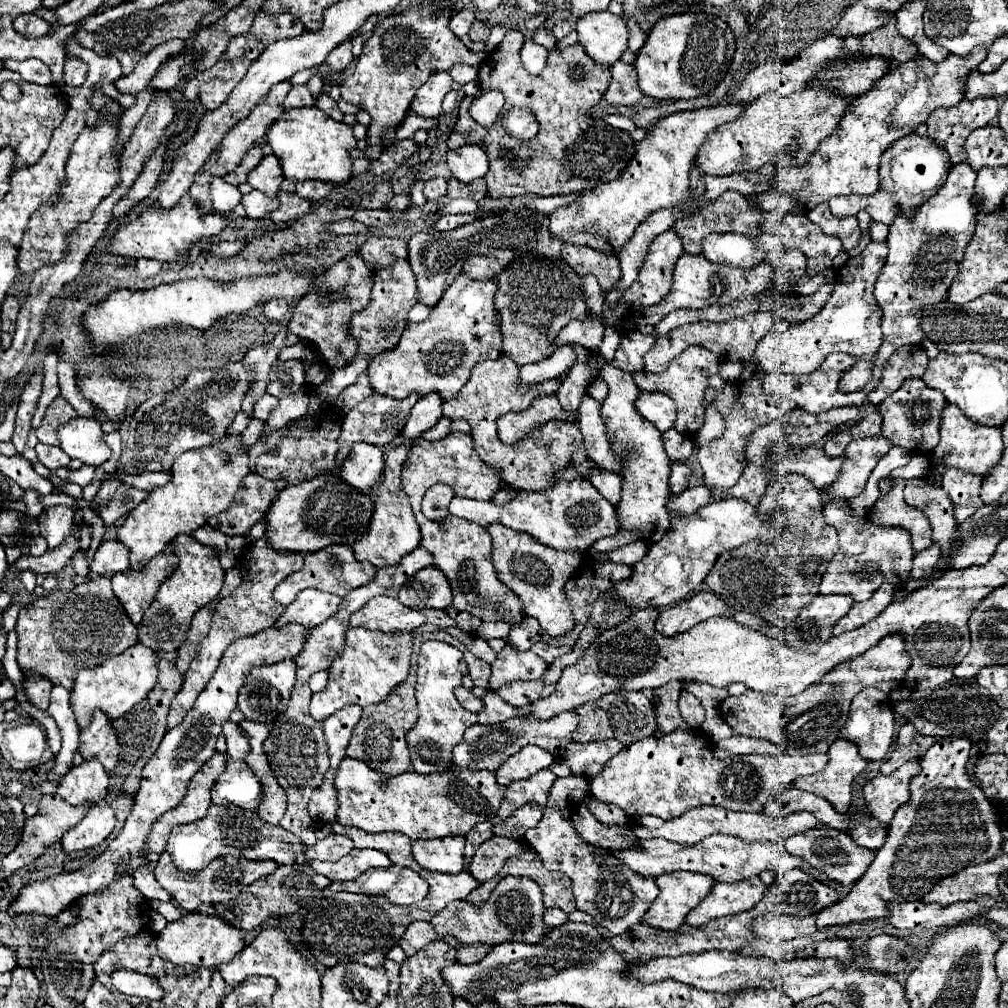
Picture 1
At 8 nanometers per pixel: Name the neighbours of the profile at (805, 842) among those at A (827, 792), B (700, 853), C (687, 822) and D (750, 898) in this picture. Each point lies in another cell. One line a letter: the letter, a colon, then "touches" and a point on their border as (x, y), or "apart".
A: apart
B: touches (793, 854)
C: touches (800, 833)
D: apart

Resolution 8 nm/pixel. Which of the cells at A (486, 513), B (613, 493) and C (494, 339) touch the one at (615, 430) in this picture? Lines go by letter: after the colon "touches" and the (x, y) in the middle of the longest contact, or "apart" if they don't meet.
A: touches (617, 519)
B: touches (621, 489)
C: apart

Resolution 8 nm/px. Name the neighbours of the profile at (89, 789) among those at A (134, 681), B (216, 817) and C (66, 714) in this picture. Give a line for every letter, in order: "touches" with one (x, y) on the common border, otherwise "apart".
A: apart
B: apart
C: touches (64, 774)

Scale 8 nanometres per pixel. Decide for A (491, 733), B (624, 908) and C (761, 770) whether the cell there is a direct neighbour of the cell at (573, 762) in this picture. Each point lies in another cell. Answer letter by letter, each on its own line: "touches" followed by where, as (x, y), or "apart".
A: touches (564, 750)
B: touches (580, 775)
C: touches (606, 762)

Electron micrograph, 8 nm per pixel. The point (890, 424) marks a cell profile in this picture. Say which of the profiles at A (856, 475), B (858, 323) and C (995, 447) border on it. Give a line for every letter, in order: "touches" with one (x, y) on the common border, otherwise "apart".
A: touches (889, 438)
B: apart
C: touches (939, 429)

